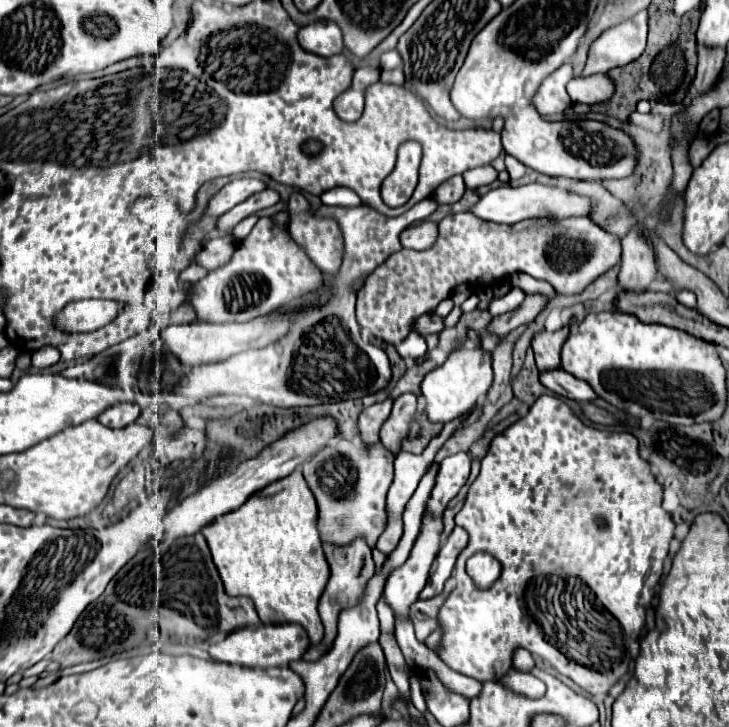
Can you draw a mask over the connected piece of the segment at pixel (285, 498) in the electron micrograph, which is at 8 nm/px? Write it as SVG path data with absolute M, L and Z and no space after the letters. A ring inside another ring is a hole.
M296 470L290 476L276 480L274 484L268 484L266 488L262 488L262 492L254 492L254 496L250 496L238 510L218 516L218 520L210 522L200 532L204 534L210 546L214 564L230 596L252 598L256 612L264 624L298 622L306 628L312 644L318 644L322 640L324 626L320 622L316 606L328 582L330 570L316 530L316 502L302 472Z

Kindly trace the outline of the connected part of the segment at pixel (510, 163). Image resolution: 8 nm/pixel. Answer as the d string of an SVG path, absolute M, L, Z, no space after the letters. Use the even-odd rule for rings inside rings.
M506 156L506 170L510 174L510 180L518 180L526 174L526 166L520 164L518 160L514 160L512 156Z

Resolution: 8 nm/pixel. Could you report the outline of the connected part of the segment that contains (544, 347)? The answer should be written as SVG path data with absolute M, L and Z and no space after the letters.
M568 326L556 330L556 332L540 330L538 334L534 334L532 350L534 350L540 372L560 368L560 350L562 350L566 336L568 336Z

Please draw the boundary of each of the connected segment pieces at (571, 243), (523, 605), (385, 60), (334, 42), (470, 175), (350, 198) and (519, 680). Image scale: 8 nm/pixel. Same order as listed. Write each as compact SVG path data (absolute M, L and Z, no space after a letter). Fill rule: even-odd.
M472 212L450 214L440 222L440 236L432 248L422 252L402 248L400 252L394 252L366 278L366 284L358 292L356 300L356 318L358 324L362 328L368 328L376 338L396 344L398 340L404 340L410 334L410 326L418 316L434 312L436 306L442 300L450 298L454 288L460 284L482 286L492 284L494 280L508 276L512 272L526 272L534 278L550 282L558 294L578 294L598 276L620 264L620 254L620 238L610 232L604 232L590 218L570 218L568 226L560 224L558 220L524 220L508 226L486 222L474 216Z
M540 396L534 406L528 410L524 418L520 418L514 426L506 430L506 434L500 434L492 440L490 450L486 458L482 460L482 470L480 476L474 480L474 484L468 490L466 502L462 510L456 514L456 526L464 528L470 534L470 542L464 548L464 552L458 556L456 568L454 568L454 578L456 578L456 588L450 592L446 598L444 606L440 608L438 624L444 630L442 638L442 648L440 648L440 658L456 672L476 678L480 682L490 682L490 680L500 680L510 668L512 668L512 654L516 648L526 648L530 654L540 656L542 660L550 662L556 672L562 676L568 676L574 680L582 690L586 690L592 696L606 696L608 690L628 672L630 662L632 662L632 644L638 642L640 630L646 620L646 610L650 608L654 590L660 582L662 576L662 566L664 558L668 556L668 544L674 536L674 522L670 514L662 508L662 486L656 482L654 474L650 472L650 466L646 460L640 458L638 454L638 440L630 432L614 432L614 430L600 430L586 426L572 410L568 404L564 404L556 396ZM596 518L606 520L606 528L596 526ZM476 552L490 552L500 564L502 564L502 574L494 582L492 588L488 590L478 590L470 576L466 576L466 560L474 556Z
M394 50L394 52L384 52L382 56L380 56L380 66L382 66L382 70L392 70L392 68L398 68L402 64L402 58L398 56L398 52Z
M320 20L298 30L298 44L312 54L328 58L338 54L338 48L344 48L342 30L332 20Z
M482 166L482 168L474 168L474 170L468 170L462 174L464 178L464 184L468 190L476 190L480 186L488 186L492 184L496 178L498 178L498 172L492 168L492 166Z
M332 188L328 192L324 192L320 196L322 204L326 206L340 206L340 208L354 208L354 206L360 206L360 198L358 194L354 194L350 188Z
M510 670L502 680L500 680L502 686L510 688L510 692L516 692L516 694L524 694L524 696L530 696L530 698L540 698L546 694L546 686L544 682L540 682L536 676L532 674L524 674L524 672L518 672L518 670Z

